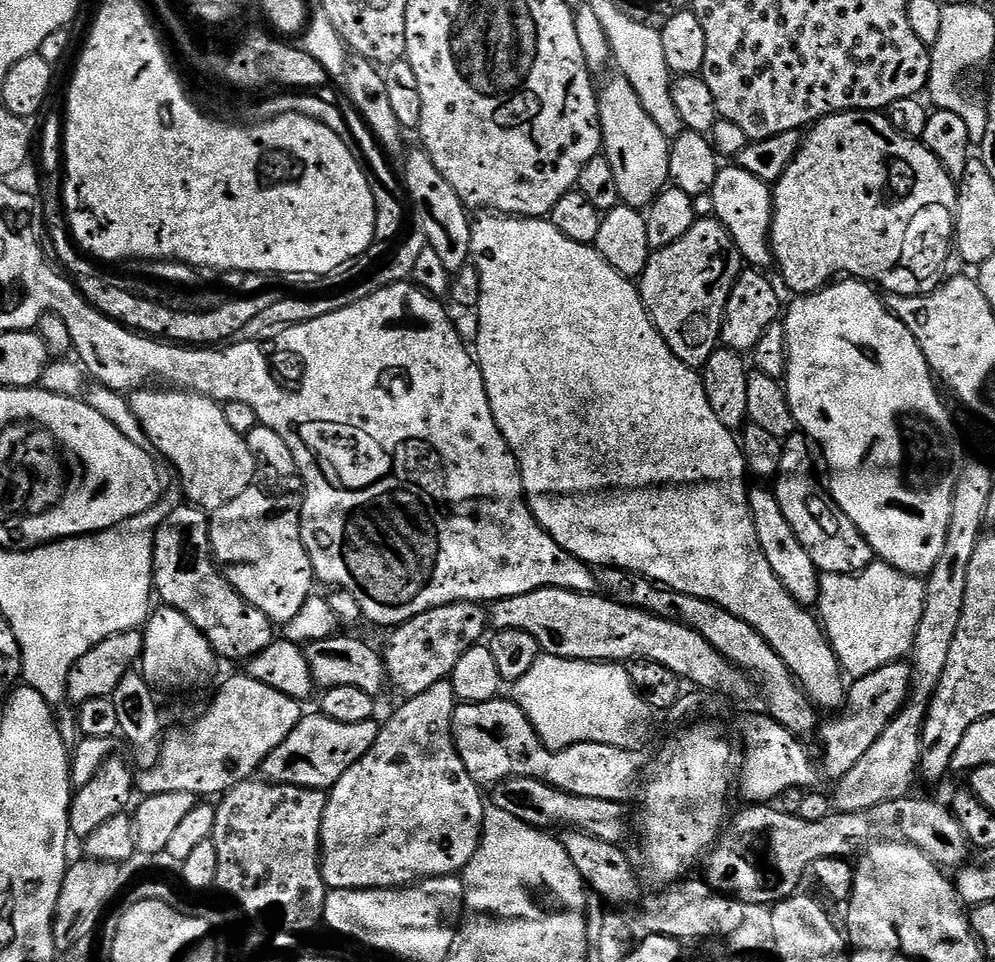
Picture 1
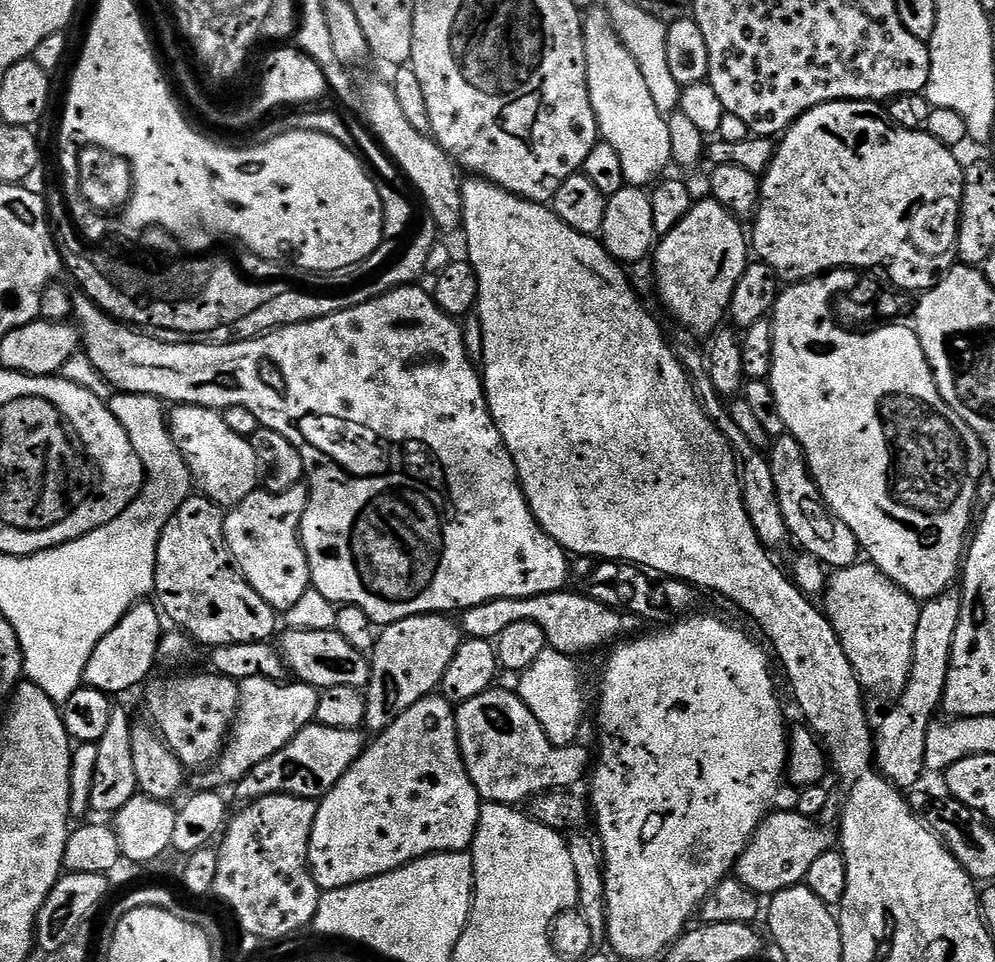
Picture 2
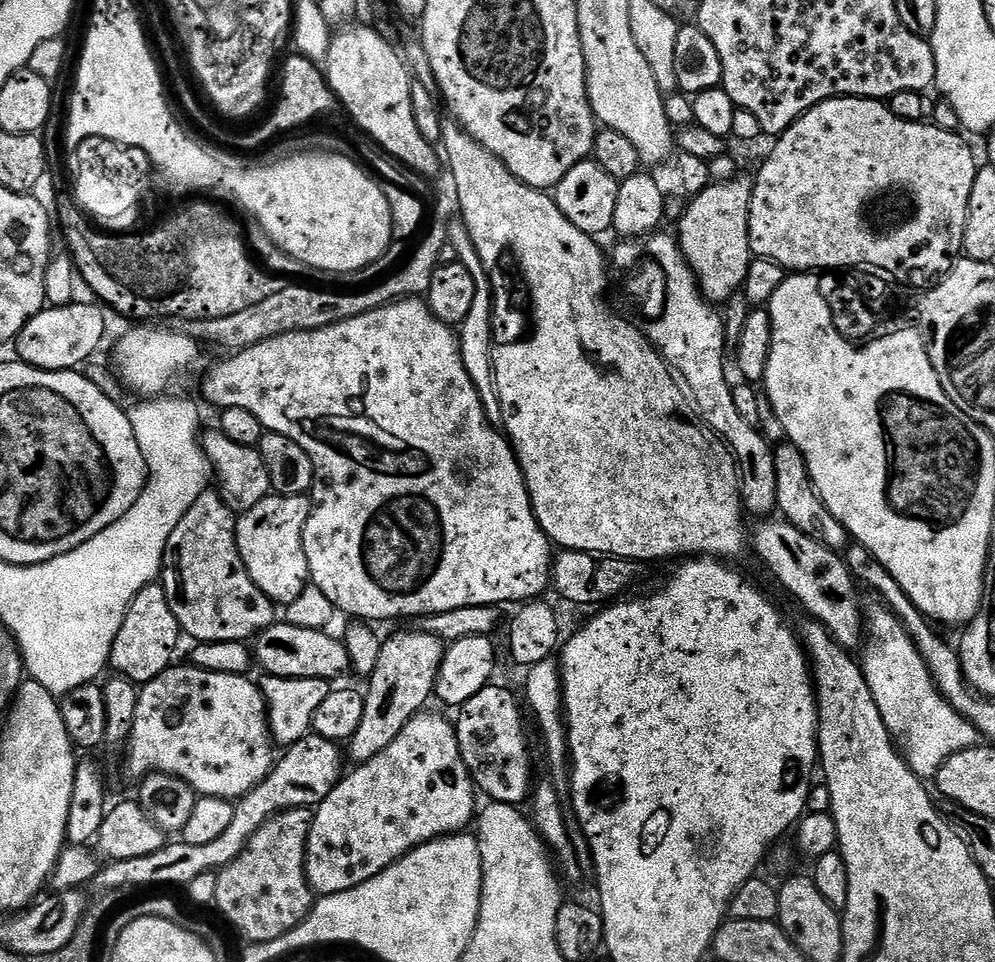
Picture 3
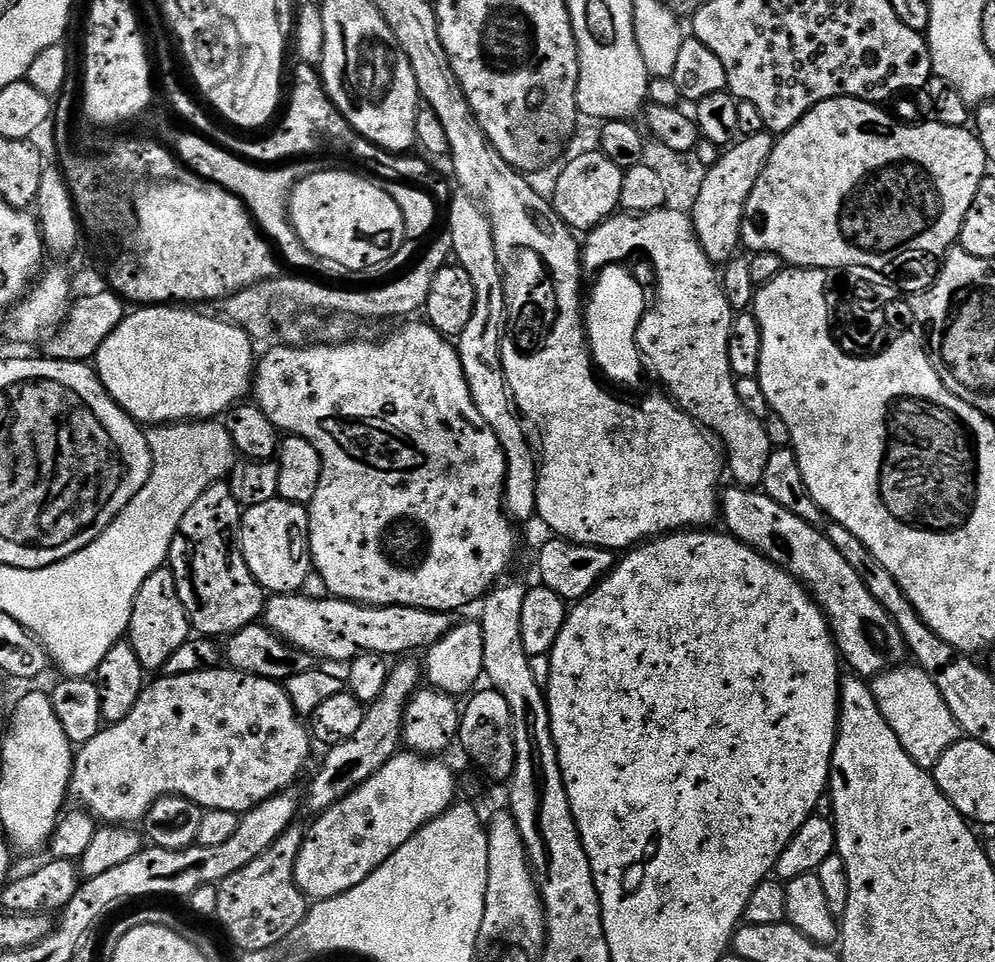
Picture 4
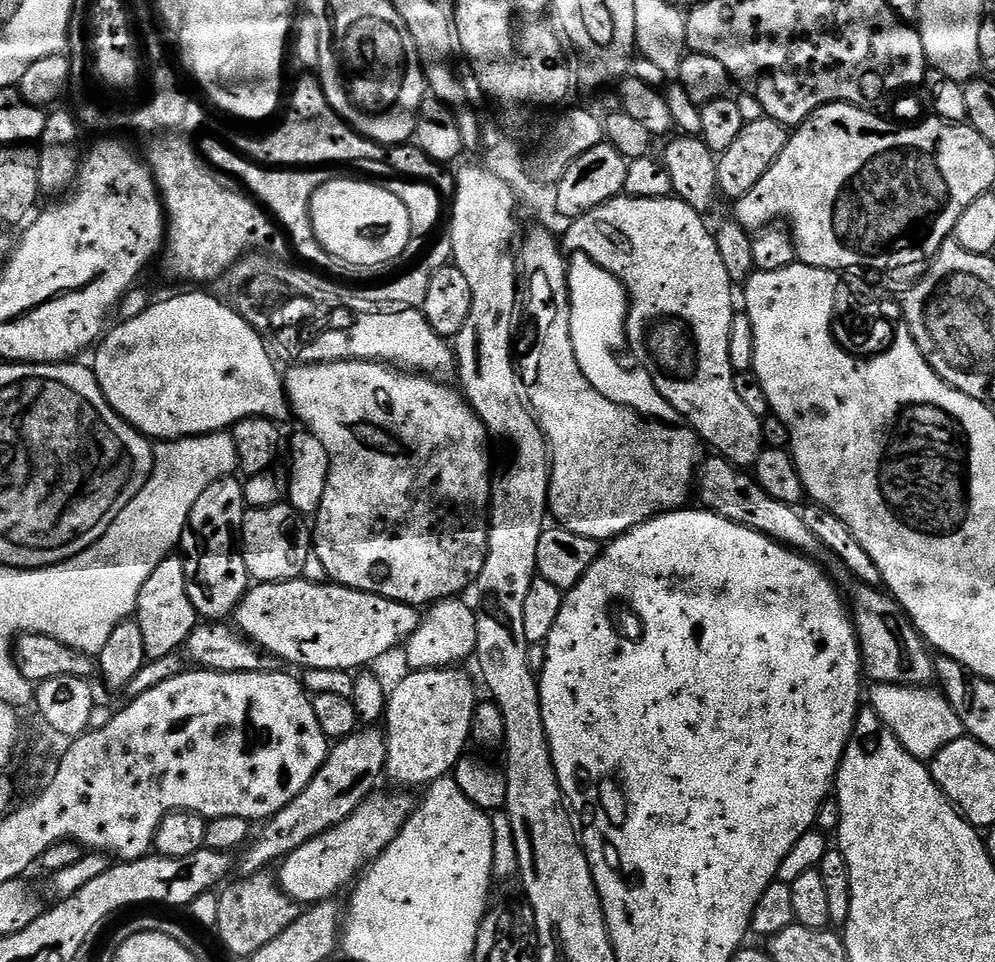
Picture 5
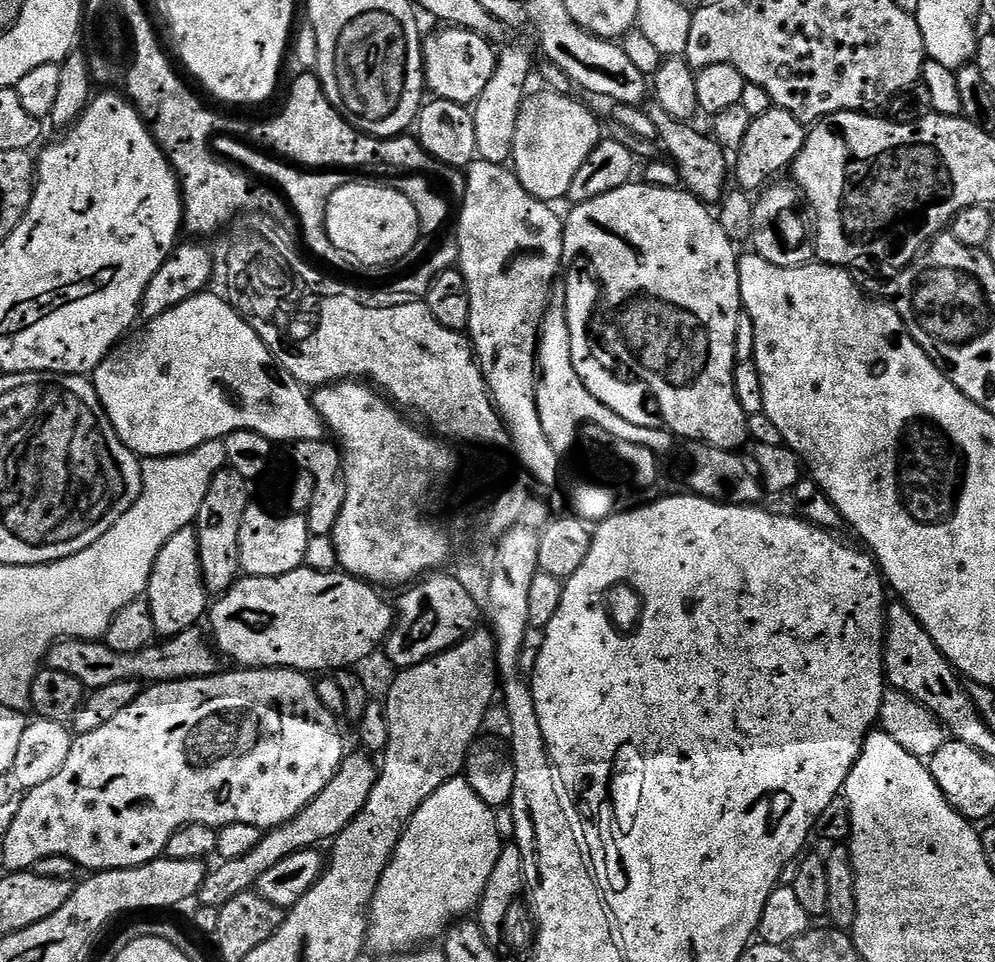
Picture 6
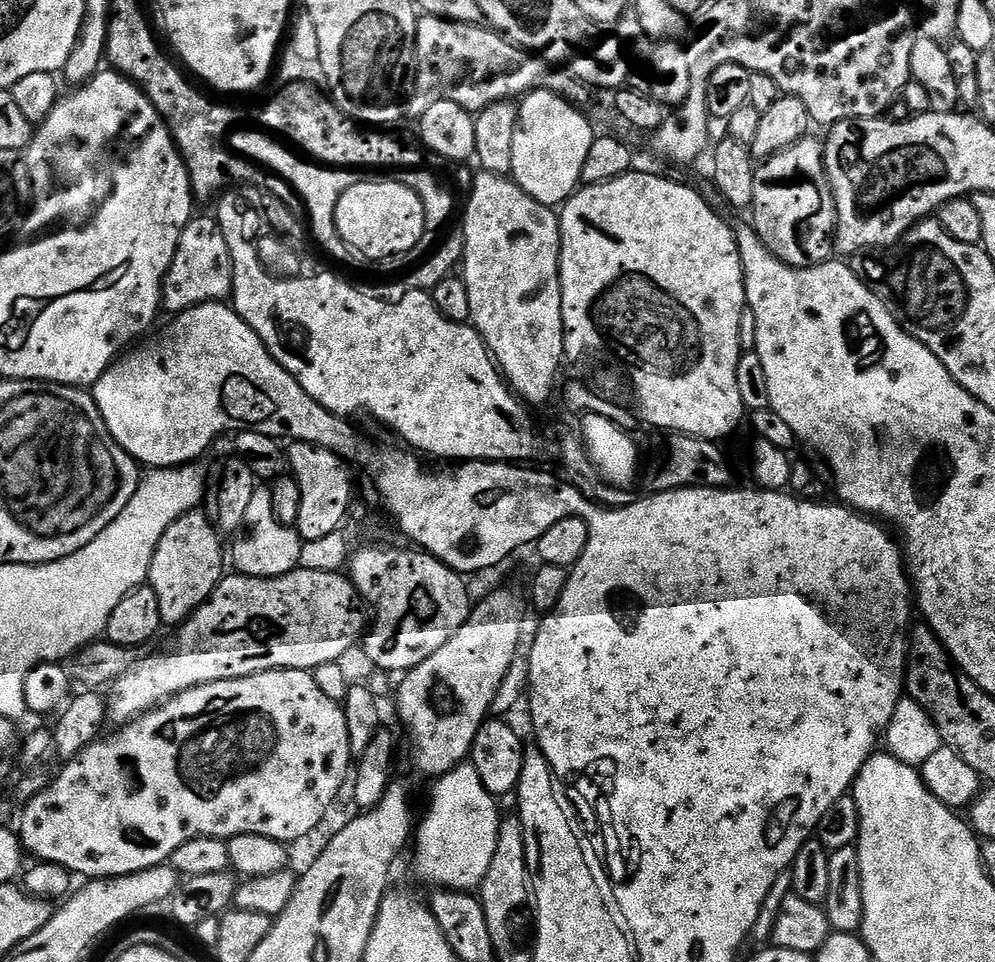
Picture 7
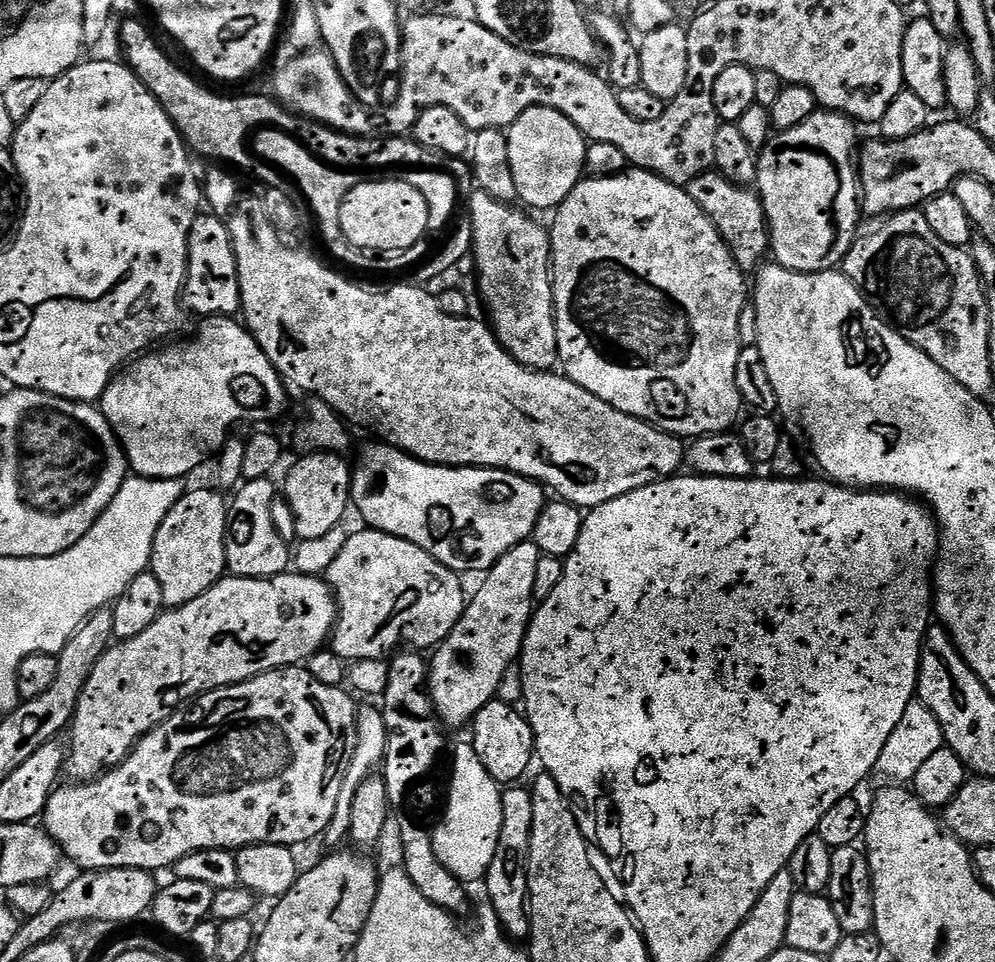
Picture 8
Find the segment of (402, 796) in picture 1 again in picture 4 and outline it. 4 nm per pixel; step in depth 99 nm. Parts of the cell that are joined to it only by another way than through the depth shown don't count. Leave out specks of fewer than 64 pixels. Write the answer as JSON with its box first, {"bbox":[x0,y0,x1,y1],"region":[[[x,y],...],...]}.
{"bbox":[296,750,458,901],"region":[[[407,750],[390,758],[382,770],[378,770],[362,786],[358,786],[346,798],[342,798],[334,806],[319,813],[312,824],[312,829],[307,829],[304,845],[298,854],[296,863],[296,881],[309,901],[325,900],[334,898],[370,878],[398,846],[406,846],[422,826],[426,826],[434,818],[438,818],[451,808],[458,795],[458,777],[443,764],[443,759],[421,756]]]}

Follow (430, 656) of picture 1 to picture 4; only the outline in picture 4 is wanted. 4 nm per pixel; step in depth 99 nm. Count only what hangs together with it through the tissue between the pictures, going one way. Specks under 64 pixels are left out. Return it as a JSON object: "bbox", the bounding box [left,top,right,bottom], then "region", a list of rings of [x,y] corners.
{"bbox":[306,658,422,814],"region":[[[404,658],[391,665],[382,694],[375,702],[367,705],[362,718],[362,727],[355,732],[354,738],[346,738],[346,742],[331,745],[327,749],[328,757],[325,758],[320,773],[313,778],[312,785],[308,788],[306,808],[309,808],[312,814],[322,813],[342,798],[346,798],[346,794],[362,786],[366,778],[382,770],[382,766],[386,766],[386,762],[390,762],[390,758],[397,755],[402,744],[404,711],[408,703],[412,701],[412,695],[422,684],[421,665],[417,661],[415,664],[412,660],[415,659]]]}

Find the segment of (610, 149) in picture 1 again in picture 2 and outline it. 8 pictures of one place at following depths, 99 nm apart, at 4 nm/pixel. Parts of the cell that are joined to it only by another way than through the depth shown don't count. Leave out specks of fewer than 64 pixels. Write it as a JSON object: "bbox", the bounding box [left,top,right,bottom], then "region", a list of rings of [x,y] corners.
{"bbox":[582,6,672,189],"region":[[[597,6],[583,17],[582,23],[588,89],[596,115],[599,139],[618,150],[625,185],[647,189],[655,185],[672,164],[668,121],[660,113],[658,106],[654,106],[654,98],[650,98],[650,90],[642,79],[642,70],[638,62],[634,62],[630,50],[626,50],[626,46],[620,41],[620,35],[616,33],[616,27],[607,11]]]}

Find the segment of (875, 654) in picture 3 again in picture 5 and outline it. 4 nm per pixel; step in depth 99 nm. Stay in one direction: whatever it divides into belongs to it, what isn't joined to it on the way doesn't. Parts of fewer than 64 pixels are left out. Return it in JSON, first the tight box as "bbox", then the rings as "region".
{"bbox":[866,683,965,762],"region":[[[873,683],[871,687],[872,693],[866,696],[867,703],[914,759],[930,762],[938,750],[965,735],[962,718],[958,718],[944,693],[935,687],[878,683]]]}

